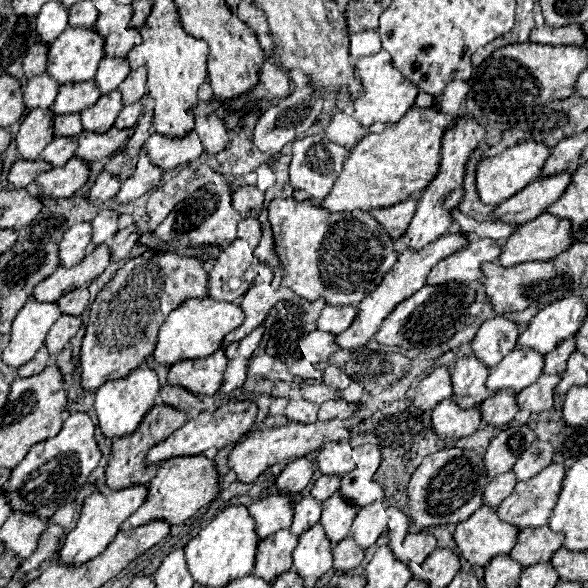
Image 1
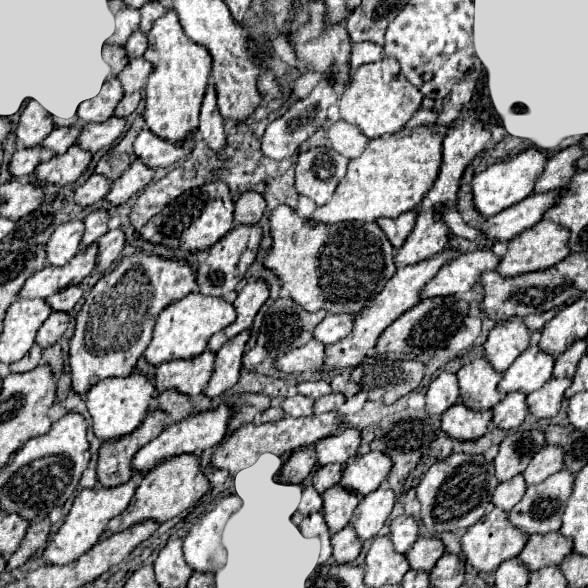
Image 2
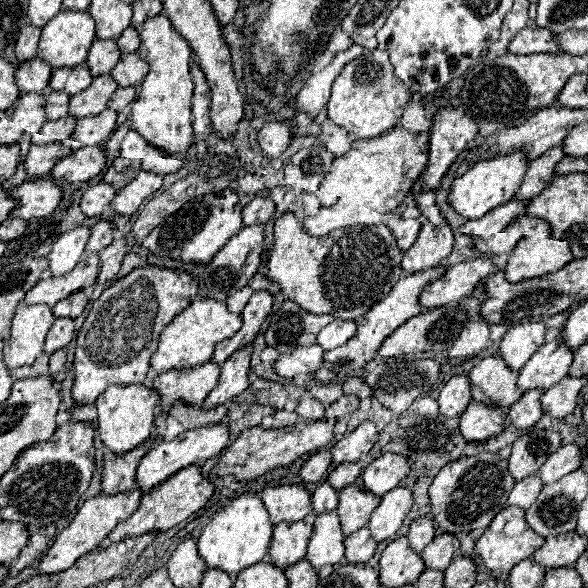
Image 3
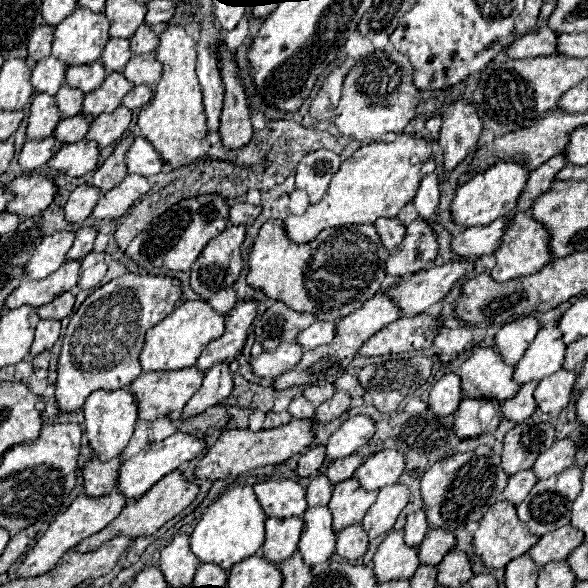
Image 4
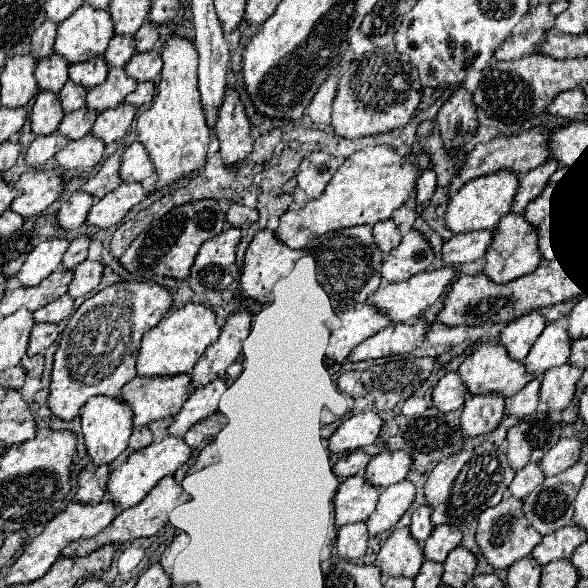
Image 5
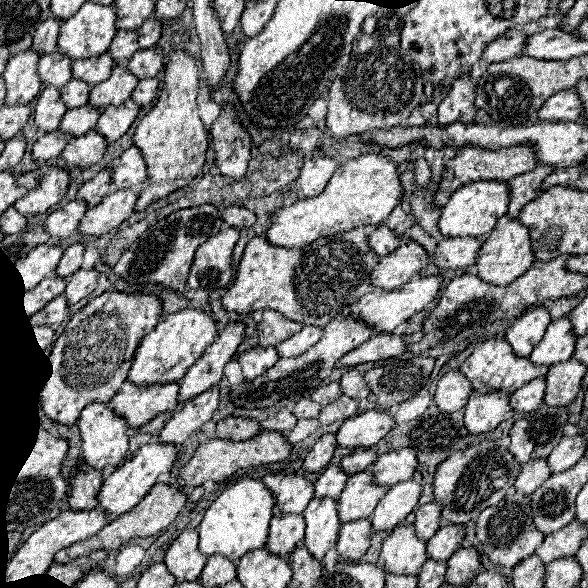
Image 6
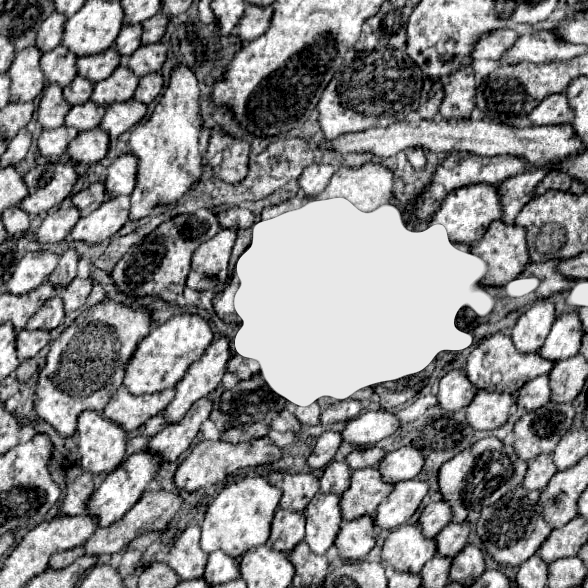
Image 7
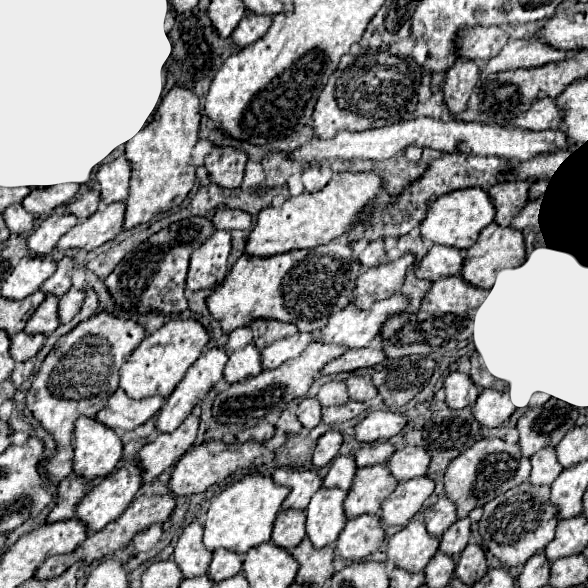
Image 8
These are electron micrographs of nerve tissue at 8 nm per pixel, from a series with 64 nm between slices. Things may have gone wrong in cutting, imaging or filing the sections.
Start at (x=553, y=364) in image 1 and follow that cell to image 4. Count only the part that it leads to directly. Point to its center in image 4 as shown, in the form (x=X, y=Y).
(x=575, y=358)

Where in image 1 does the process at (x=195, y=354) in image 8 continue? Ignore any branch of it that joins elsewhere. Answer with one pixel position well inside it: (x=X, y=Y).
(x=197, y=328)

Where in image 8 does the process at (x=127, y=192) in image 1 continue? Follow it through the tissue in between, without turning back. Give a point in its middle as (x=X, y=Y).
(x=107, y=225)

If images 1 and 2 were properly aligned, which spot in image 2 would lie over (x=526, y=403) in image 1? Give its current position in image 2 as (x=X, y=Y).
(x=531, y=410)

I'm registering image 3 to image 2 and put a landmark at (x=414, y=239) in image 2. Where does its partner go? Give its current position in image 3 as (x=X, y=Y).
(x=425, y=241)

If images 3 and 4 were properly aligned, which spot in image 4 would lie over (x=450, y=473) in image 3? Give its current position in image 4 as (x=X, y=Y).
(x=439, y=471)

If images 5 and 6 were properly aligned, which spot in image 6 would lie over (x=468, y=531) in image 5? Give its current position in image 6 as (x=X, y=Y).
(x=468, y=531)

